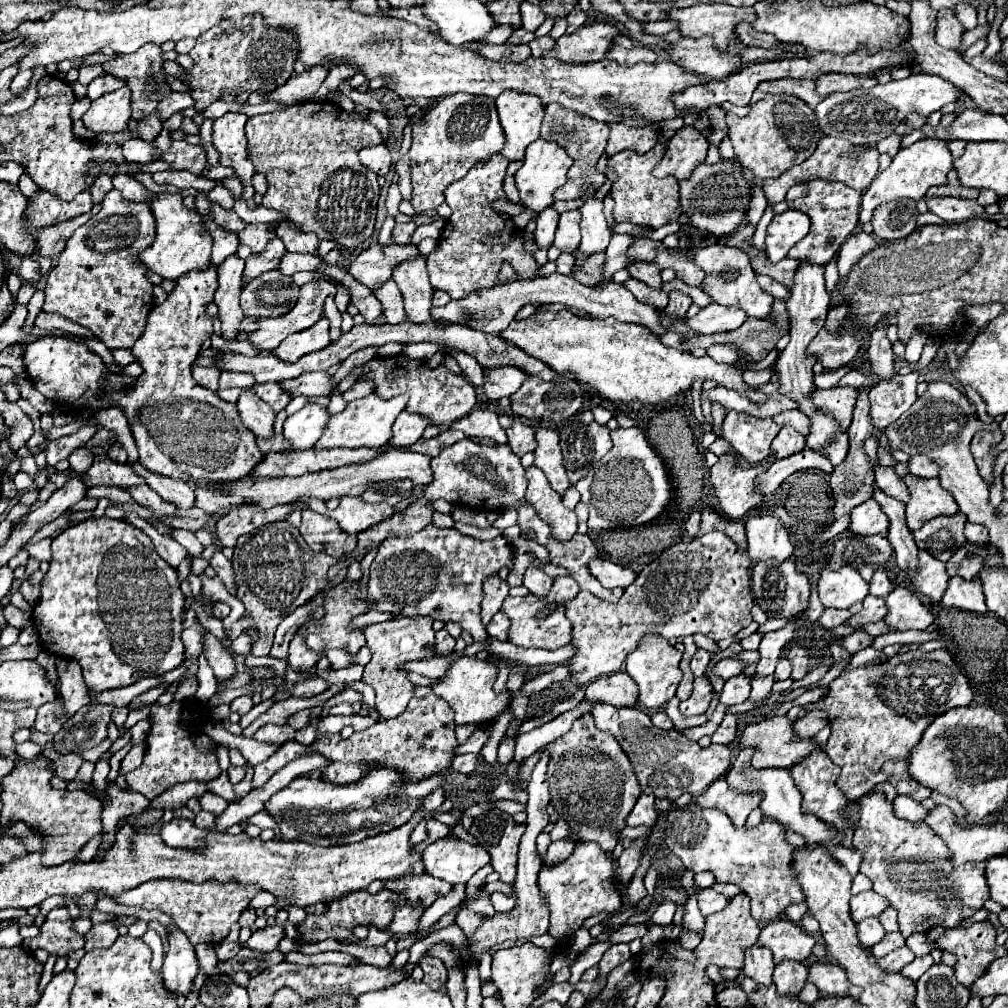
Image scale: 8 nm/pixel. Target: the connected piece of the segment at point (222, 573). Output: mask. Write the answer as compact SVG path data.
M217 546L217 552L215 552L215 556L211 558L211 566L215 568L215 572L217 572L217 576L223 580L223 584L225 584L225 588L233 594L233 596L237 596L237 582L235 582L235 572L233 572L233 566L231 566L231 562L221 554L221 546Z

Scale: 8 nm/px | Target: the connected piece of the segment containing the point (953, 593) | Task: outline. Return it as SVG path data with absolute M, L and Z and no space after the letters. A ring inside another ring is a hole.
M961 576L951 578L949 588L943 594L941 602L949 608L959 608L959 610L967 610L967 612L977 612L977 614L987 612L981 580L967 582L967 580L961 580Z

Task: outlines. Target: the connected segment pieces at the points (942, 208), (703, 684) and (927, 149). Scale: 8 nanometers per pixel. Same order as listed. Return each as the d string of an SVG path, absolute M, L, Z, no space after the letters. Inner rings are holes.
M927 198L929 212L937 214L945 222L965 222L975 216L981 216L985 210L975 200L967 198Z
M695 678L695 688L691 698L687 698L685 702L679 704L679 710L683 716L697 716L697 714L705 714L705 710L709 708L709 700L711 700L711 682L707 678Z
M923 138L915 144L911 144L909 148L901 148L895 156L889 168L885 168L883 172L877 174L877 178L871 182L871 186L863 192L863 200L861 200L861 212L859 212L859 226L871 222L873 218L873 210L889 200L895 198L913 198L913 200L921 200L927 192L929 186L937 186L937 184L947 184L947 172L953 168L953 156L947 148L945 140L939 138Z

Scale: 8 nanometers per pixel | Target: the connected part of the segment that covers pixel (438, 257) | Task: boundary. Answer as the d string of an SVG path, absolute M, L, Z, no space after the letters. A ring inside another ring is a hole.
M493 154L485 164L475 164L465 178L449 184L445 190L453 214L445 224L437 250L427 256L427 272L431 286L447 292L453 300L465 298L473 290L495 286L499 264L503 260L513 264L519 278L535 278L537 264L533 256L523 250L523 232L515 228L507 214L489 208L491 200L505 198L503 178L507 164L509 160L505 160L505 156Z

